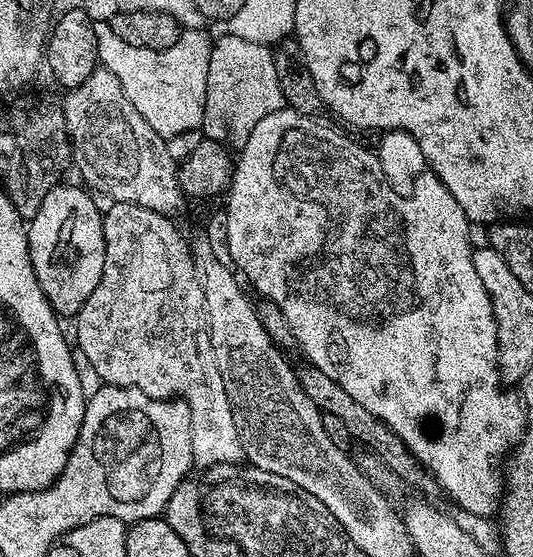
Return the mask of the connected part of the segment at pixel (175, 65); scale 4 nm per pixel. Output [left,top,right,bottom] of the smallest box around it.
[94,21,211,139]

